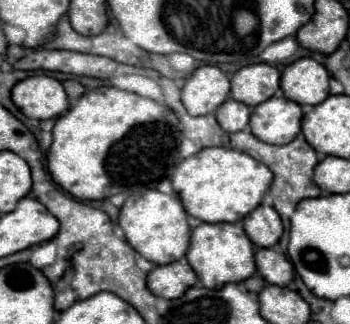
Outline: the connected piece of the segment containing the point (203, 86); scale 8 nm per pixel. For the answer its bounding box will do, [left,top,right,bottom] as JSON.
[182,66,230,116]

